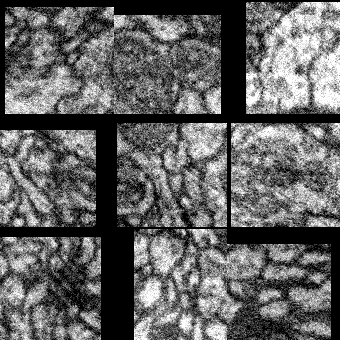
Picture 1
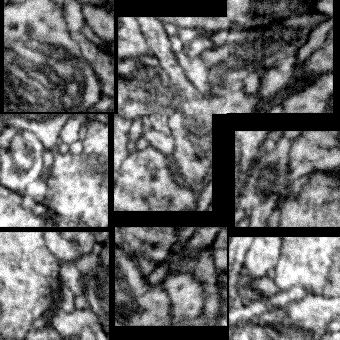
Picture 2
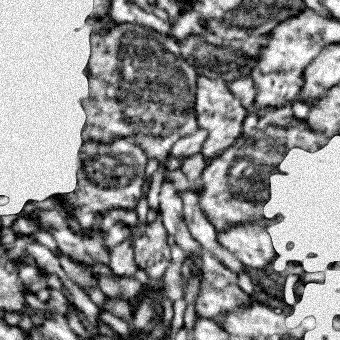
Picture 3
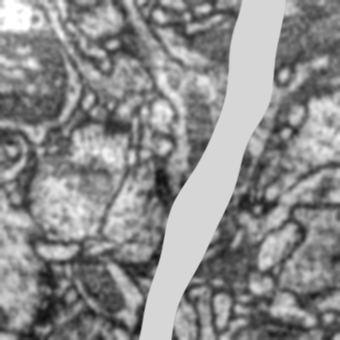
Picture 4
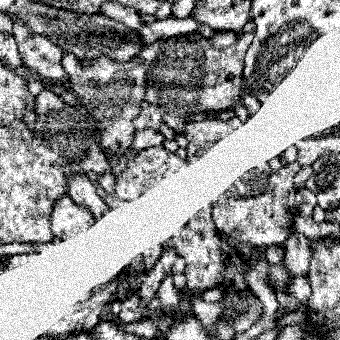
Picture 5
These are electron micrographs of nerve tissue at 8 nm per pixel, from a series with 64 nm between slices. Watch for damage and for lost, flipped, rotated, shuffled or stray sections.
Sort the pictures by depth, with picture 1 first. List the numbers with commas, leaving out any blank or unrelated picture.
1, 3, 5, 2, 4

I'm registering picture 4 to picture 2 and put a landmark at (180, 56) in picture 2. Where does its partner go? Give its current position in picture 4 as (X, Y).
(147, 24)

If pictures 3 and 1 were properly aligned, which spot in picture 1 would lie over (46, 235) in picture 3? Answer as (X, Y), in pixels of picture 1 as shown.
(37, 246)

